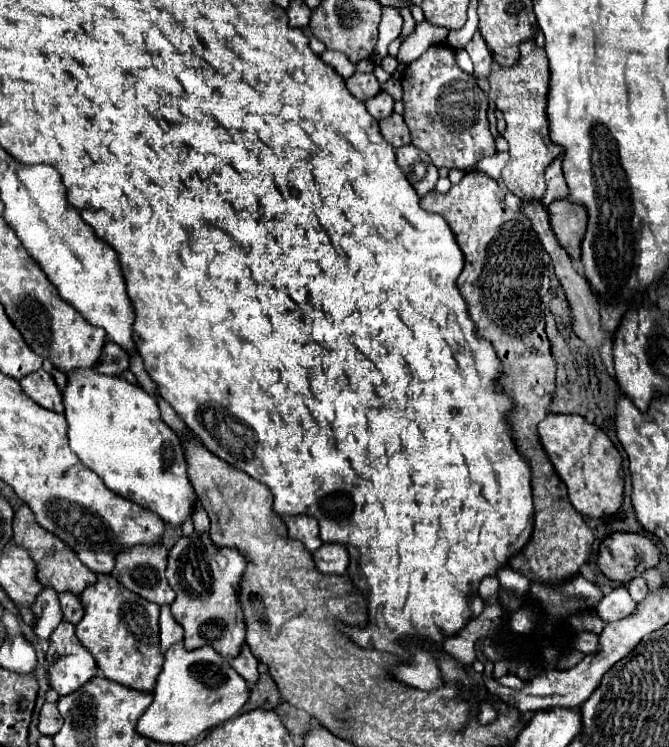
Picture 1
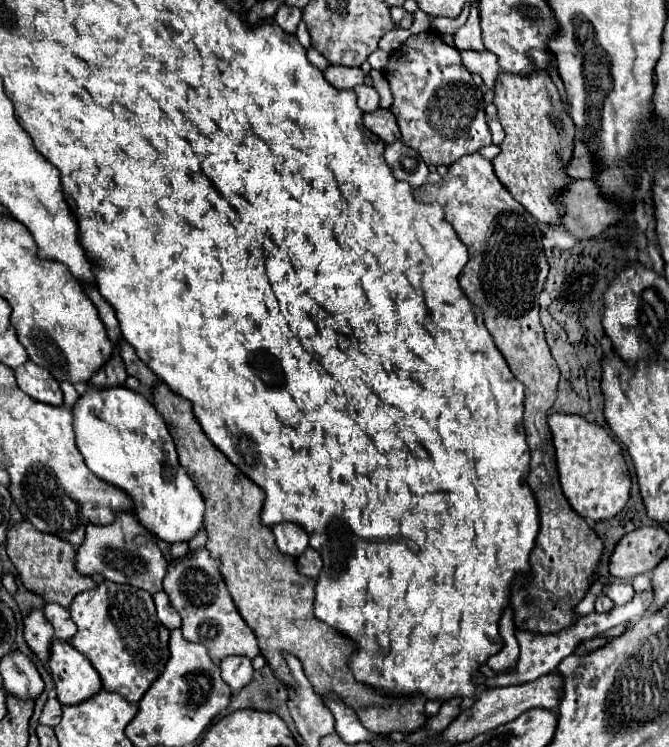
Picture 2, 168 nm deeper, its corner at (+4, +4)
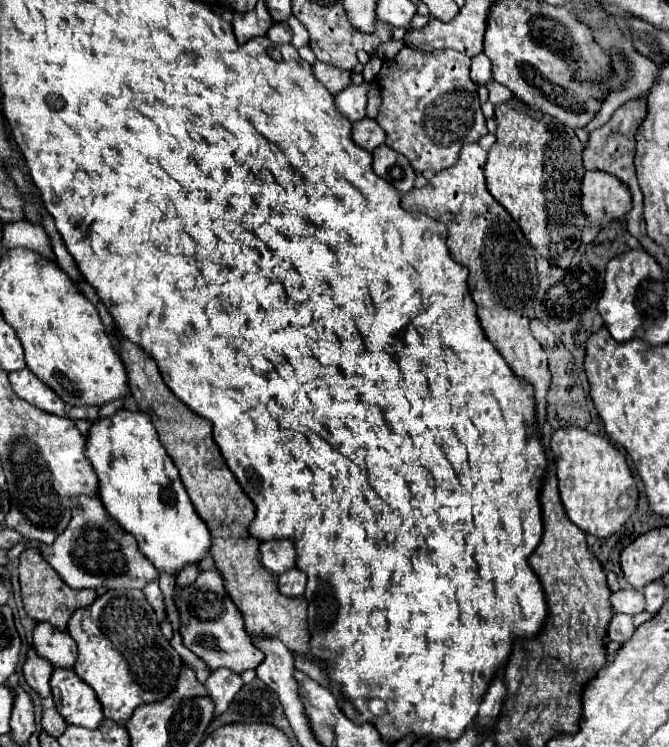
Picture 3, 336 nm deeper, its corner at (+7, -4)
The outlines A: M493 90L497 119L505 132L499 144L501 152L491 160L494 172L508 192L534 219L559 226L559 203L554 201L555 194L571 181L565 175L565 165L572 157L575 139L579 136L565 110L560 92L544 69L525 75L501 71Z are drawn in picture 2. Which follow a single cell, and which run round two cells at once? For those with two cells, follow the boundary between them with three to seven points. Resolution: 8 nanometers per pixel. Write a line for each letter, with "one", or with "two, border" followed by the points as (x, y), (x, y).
A: one

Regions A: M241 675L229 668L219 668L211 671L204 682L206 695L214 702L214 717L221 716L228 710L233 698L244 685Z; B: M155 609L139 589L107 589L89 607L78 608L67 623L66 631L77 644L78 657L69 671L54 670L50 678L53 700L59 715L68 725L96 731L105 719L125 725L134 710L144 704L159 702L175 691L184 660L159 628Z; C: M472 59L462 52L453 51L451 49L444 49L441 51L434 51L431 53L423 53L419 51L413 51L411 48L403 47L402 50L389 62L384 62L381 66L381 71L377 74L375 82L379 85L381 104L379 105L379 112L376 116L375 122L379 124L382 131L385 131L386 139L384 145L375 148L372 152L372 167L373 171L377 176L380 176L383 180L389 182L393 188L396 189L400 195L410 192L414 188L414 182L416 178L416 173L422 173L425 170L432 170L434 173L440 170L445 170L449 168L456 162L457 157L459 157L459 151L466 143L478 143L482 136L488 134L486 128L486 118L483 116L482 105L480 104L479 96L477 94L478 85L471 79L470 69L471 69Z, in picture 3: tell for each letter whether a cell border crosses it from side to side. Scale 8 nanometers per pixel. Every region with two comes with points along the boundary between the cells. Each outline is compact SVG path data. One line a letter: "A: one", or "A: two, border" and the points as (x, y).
A: one
B: two, border (72, 668), (72, 671), (93, 690), (105, 718)
C: two, border (384, 145), (388, 145), (394, 151), (397, 151), (416, 172)

